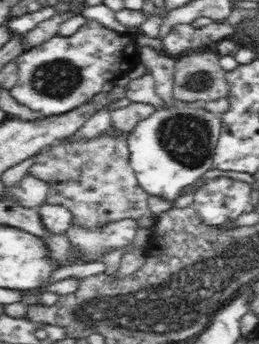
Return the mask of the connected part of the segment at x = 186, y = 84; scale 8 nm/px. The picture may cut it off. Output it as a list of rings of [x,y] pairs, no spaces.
[[[210,48],[180,55],[174,68],[174,100],[210,102],[226,97],[229,86],[226,72],[220,67],[220,58],[220,54]]]

